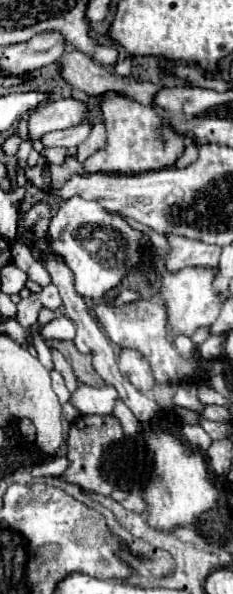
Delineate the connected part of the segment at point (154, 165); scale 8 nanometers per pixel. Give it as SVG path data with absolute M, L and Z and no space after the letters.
M107 91L105 95L101 95L101 109L107 127L107 147L85 161L87 171L125 175L157 171L167 165L173 165L177 157L183 153L183 137L177 135L171 127L163 129L163 119L153 107L141 105L139 101L129 99L121 93Z

